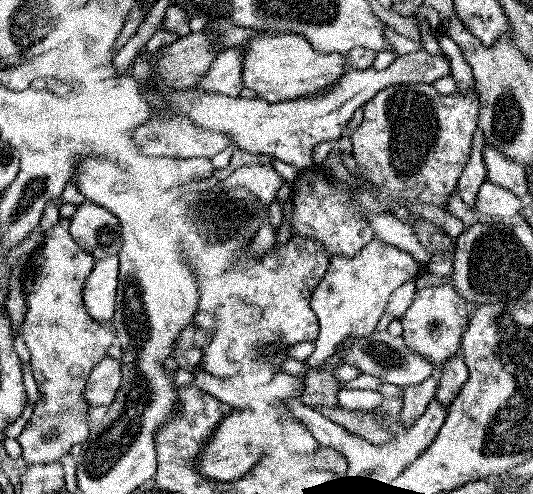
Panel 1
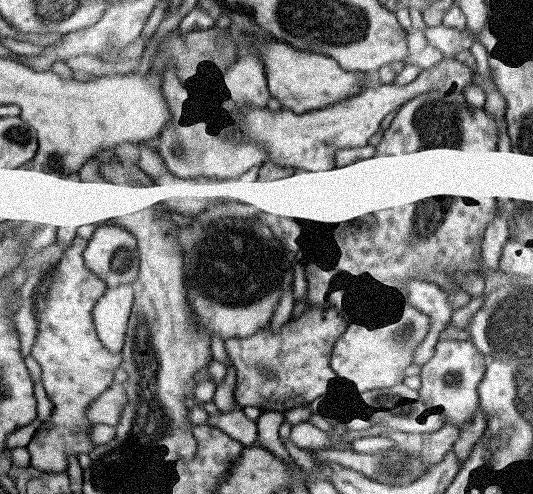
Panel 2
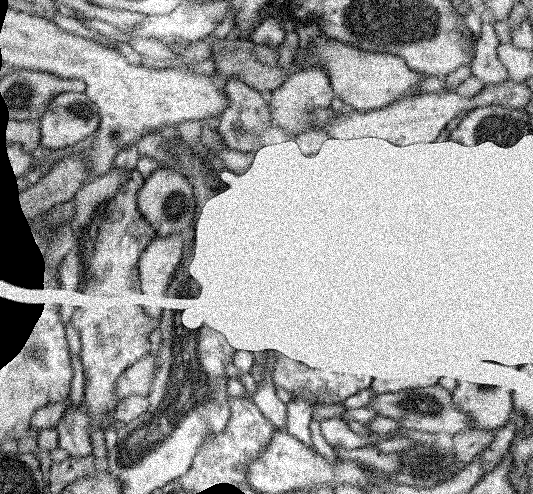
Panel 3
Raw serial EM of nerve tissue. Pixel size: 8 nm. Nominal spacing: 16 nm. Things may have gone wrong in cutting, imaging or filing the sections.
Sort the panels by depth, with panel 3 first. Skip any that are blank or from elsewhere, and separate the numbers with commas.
3, 2, 1

